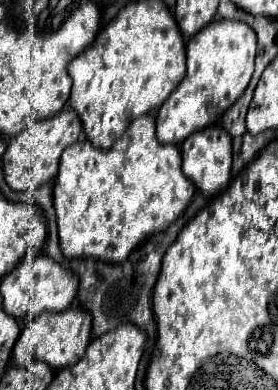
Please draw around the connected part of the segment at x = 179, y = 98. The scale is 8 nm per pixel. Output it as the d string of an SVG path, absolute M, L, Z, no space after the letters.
M215 19L203 31L193 35L187 43L187 75L179 87L169 95L157 113L157 139L161 143L179 145L187 135L215 125L223 111L243 95L255 65L257 35L239 21Z

